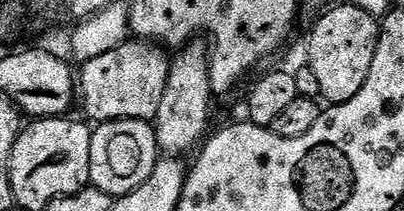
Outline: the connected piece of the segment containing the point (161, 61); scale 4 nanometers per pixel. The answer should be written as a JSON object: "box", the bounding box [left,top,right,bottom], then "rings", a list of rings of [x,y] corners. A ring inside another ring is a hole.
{"box":[78,41,172,125],"rings":[[[128,41],[117,45],[117,49],[109,49],[109,53],[93,57],[93,61],[78,68],[78,106],[79,103],[83,106],[88,115],[86,118],[95,125],[118,119],[154,121],[157,109],[161,109],[161,97],[165,97],[172,62],[172,56],[151,41]]]}

